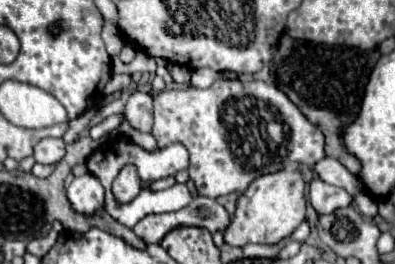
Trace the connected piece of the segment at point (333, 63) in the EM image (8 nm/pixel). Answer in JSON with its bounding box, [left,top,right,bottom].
[272,36,378,176]

